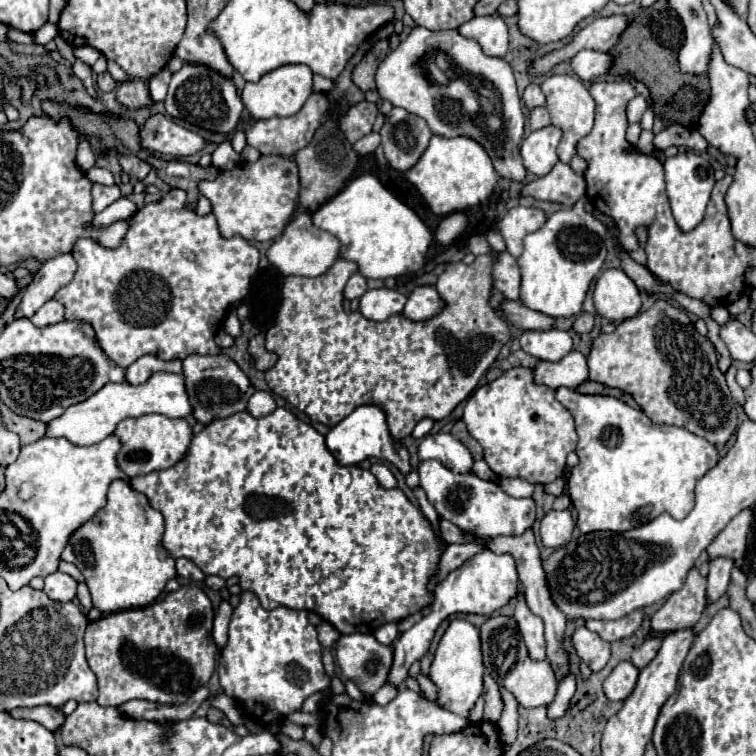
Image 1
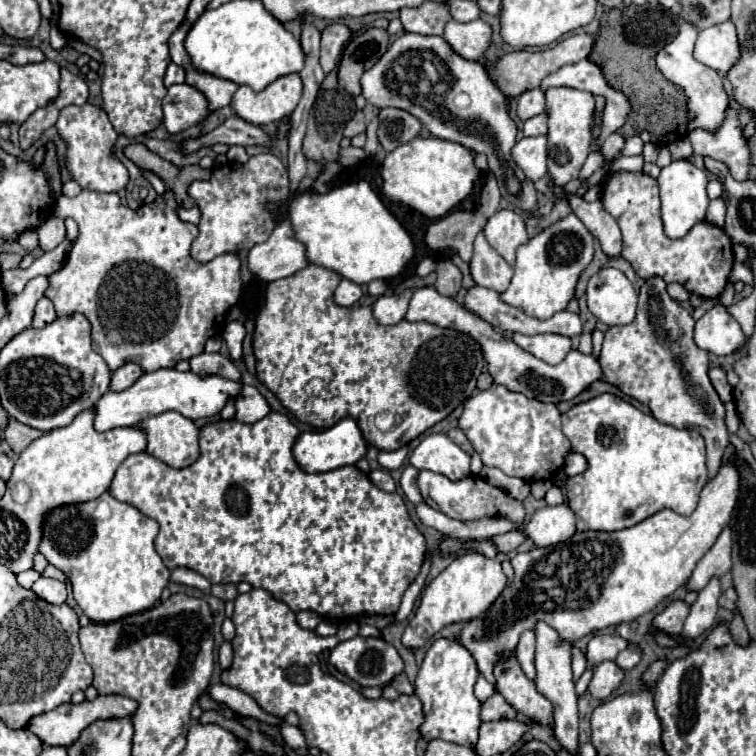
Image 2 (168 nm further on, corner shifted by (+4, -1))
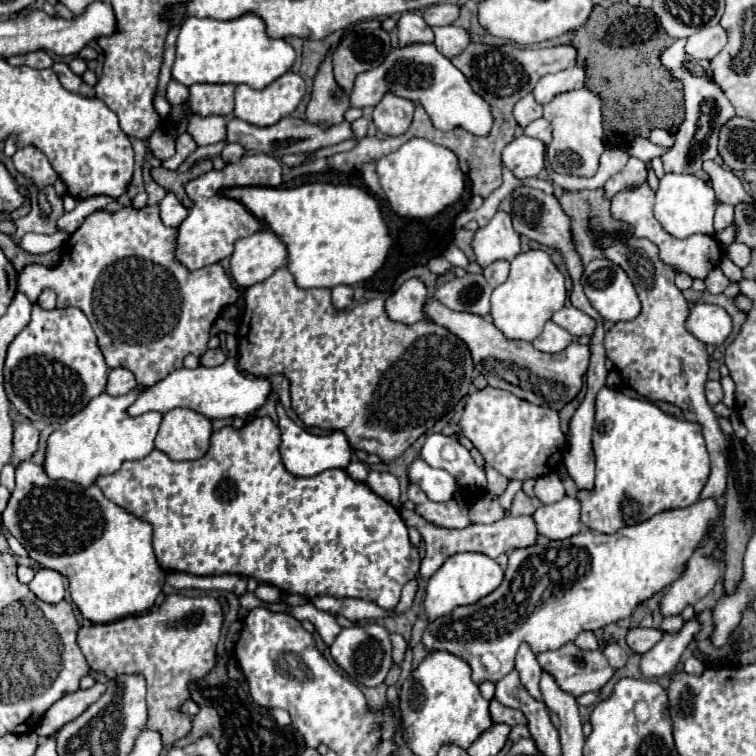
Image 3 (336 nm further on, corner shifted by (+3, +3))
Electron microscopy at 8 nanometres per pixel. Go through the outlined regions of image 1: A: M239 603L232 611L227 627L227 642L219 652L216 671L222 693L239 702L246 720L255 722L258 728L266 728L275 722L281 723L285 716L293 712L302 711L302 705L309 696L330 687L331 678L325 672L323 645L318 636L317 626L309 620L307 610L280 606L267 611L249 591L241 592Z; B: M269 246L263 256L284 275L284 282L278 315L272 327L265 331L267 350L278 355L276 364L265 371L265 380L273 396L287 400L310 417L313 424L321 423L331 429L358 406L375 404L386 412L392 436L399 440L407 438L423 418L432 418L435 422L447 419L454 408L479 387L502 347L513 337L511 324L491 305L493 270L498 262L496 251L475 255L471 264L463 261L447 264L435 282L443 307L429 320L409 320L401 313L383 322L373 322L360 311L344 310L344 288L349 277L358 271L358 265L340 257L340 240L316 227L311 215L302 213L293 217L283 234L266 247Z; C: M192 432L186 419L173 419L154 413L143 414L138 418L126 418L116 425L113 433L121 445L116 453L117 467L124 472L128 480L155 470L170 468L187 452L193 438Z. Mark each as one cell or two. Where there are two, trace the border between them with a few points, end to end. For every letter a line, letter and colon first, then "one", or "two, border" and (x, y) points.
A: one
B: two, border (340, 257), (321, 275), (307, 277), (291, 274), (284, 277)
C: one

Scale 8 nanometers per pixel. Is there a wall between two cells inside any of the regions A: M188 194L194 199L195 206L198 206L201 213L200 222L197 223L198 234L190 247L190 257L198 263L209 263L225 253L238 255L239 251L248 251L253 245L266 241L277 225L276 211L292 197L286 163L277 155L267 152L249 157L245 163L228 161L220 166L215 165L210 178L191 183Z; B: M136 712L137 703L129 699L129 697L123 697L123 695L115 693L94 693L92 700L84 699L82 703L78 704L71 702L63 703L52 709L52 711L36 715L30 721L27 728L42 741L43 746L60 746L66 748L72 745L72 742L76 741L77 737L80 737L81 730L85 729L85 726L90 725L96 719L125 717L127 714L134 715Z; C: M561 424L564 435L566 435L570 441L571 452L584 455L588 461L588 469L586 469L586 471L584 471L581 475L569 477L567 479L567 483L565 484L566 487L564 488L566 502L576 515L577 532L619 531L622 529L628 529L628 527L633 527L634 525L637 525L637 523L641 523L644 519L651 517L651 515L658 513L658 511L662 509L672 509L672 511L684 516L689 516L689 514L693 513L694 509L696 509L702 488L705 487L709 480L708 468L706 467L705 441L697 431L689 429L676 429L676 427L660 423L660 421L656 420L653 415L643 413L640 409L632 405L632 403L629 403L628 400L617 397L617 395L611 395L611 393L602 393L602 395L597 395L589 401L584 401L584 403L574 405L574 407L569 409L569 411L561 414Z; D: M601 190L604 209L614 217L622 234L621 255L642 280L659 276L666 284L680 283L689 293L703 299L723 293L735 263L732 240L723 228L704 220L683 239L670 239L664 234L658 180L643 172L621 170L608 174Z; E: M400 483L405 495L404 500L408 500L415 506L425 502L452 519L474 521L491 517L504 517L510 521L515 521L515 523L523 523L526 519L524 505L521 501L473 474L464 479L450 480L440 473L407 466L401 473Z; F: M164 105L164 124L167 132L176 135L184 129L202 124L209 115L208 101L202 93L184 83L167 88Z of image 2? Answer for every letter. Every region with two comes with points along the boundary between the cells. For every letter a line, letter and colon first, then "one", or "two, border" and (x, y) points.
A: one
B: one
C: one
D: one
E: two, border (419, 470), (416, 484), (423, 501)
F: one

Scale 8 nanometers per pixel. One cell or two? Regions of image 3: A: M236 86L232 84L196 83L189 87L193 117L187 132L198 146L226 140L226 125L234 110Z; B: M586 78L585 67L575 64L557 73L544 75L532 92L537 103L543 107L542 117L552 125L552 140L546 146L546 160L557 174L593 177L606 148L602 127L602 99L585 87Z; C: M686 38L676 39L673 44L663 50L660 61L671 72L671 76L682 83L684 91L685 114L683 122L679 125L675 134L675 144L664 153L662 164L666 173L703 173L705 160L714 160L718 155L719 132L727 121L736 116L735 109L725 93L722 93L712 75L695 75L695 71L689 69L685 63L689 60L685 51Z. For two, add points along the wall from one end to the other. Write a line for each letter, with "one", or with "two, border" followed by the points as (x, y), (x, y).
A: two, border (193, 114), (199, 116), (219, 114), (228, 117)
B: two, border (584, 87), (559, 92), (542, 106)
C: one

